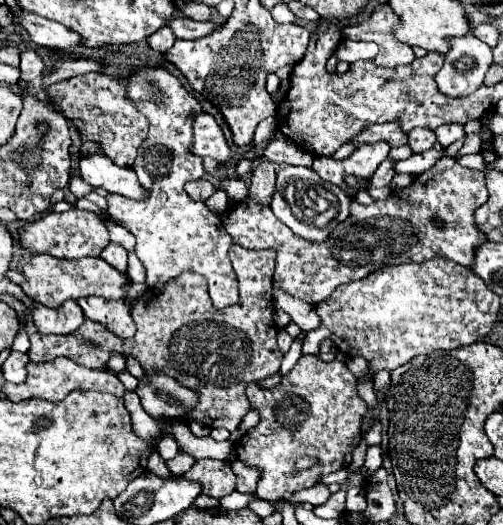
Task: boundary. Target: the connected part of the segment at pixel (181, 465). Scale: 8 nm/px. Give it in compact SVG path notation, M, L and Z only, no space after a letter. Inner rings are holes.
M178 453L174 459L170 459L170 461L166 461L166 467L168 467L168 471L172 473L172 475L184 475L186 471L190 471L190 467L196 463L196 459L194 457L190 457L190 455L186 455L186 453Z

